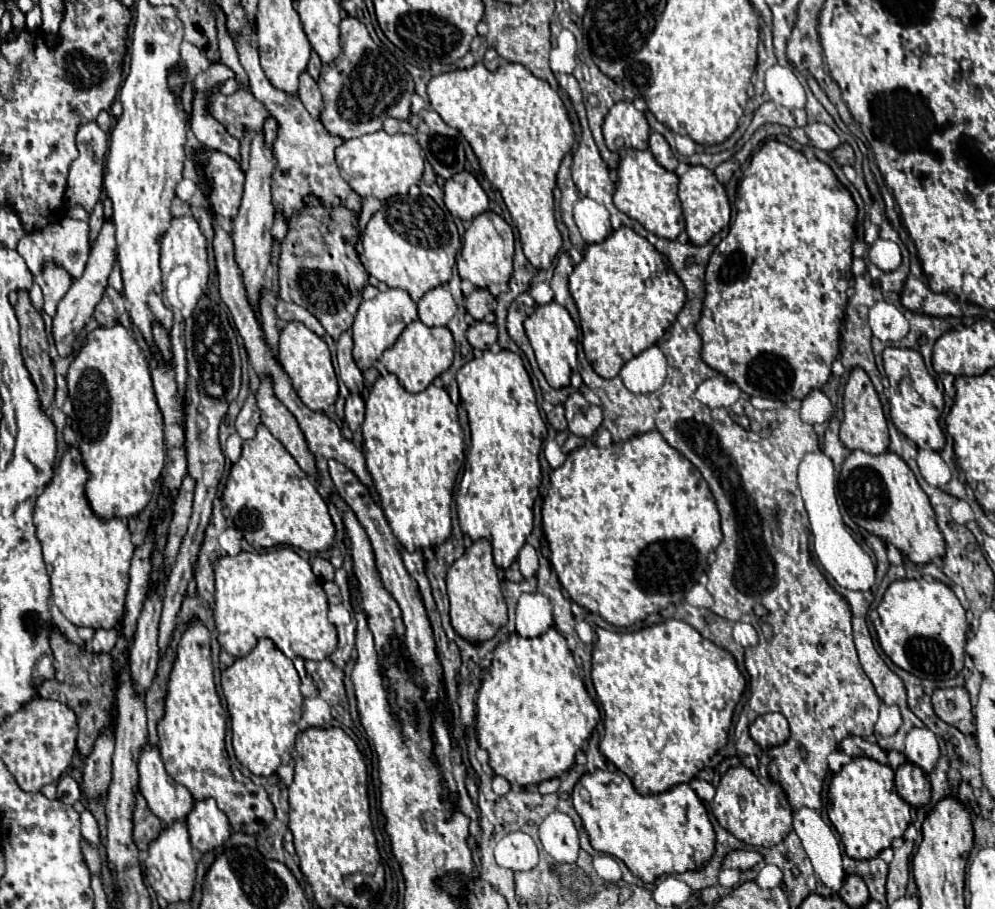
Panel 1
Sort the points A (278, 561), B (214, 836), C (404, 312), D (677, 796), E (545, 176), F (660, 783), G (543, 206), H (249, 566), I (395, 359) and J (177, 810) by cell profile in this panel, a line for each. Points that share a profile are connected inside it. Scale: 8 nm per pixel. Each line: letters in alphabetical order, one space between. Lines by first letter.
A H
B
C
D
E G
F
I
J

